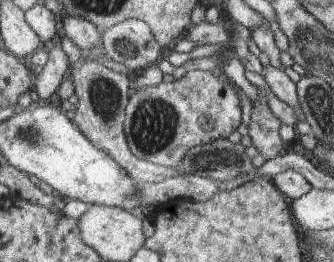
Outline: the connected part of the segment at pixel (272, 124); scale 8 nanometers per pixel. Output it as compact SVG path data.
M259 88L257 100L253 102L246 126L253 145L267 159L274 159L283 154L286 142L283 142L283 138L279 134L281 123L282 121L271 110L267 92L263 88Z

